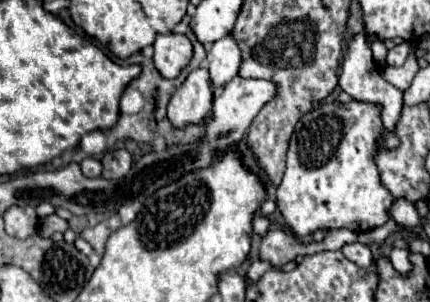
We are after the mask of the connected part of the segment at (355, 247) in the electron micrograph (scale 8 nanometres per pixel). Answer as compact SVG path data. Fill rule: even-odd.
M352 242L342 246L342 254L352 260L354 264L358 264L360 268L370 268L372 266L372 252L368 246L360 244L360 242Z

